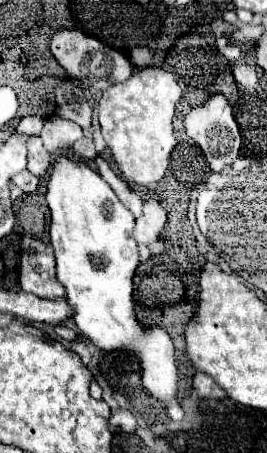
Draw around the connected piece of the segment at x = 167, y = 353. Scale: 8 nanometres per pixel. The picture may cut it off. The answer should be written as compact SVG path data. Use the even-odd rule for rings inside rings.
M66 156L54 162L46 200L52 214L50 242L56 252L56 276L66 288L66 300L74 312L72 320L80 334L102 352L132 356L142 372L146 394L162 402L172 420L184 420L186 412L178 402L178 368L172 340L168 340L170 336L160 326L144 326L134 312L132 278L140 264L140 252L132 238L132 212L118 200L98 172Z

